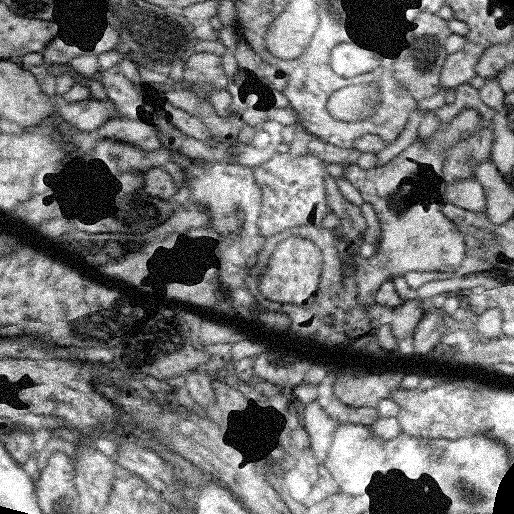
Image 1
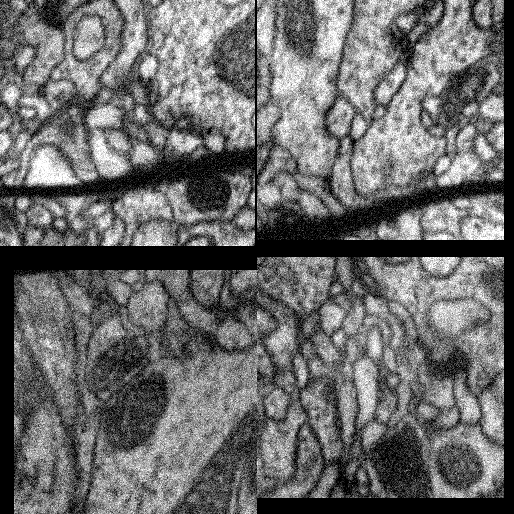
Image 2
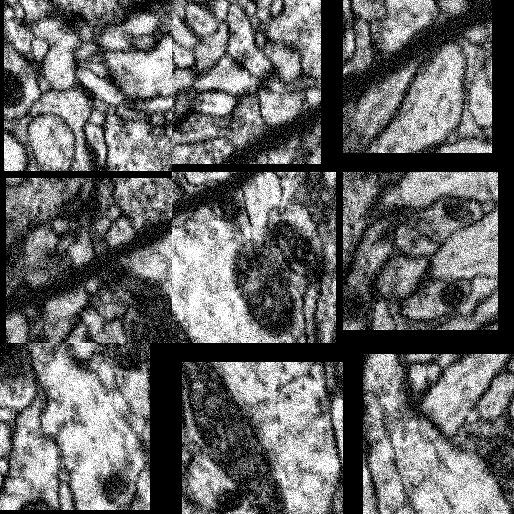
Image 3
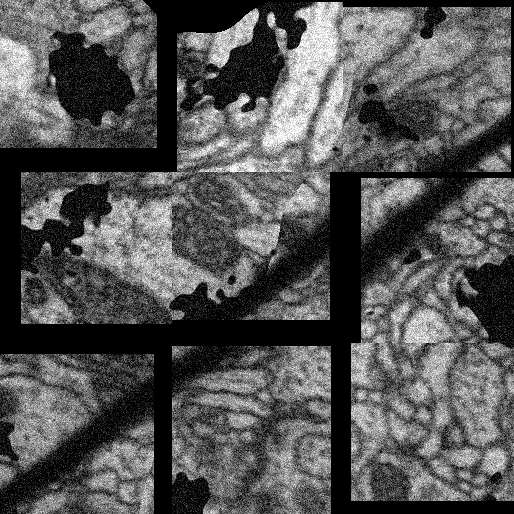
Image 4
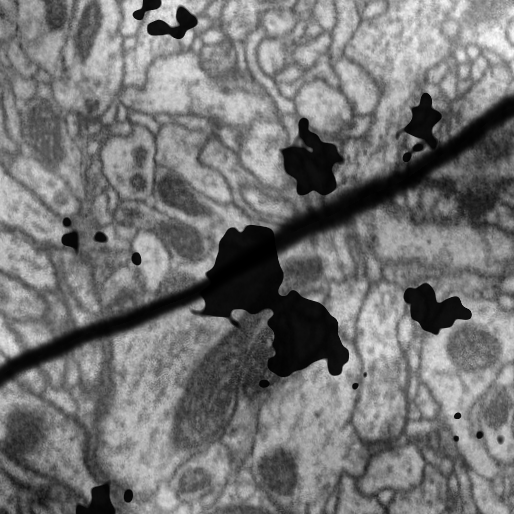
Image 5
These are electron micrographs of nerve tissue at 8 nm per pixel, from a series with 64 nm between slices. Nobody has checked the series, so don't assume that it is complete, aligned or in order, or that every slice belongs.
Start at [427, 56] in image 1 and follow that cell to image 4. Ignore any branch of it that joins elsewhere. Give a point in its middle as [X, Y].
[394, 487]

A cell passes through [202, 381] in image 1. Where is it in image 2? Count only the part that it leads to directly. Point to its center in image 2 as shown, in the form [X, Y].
[78, 296]

